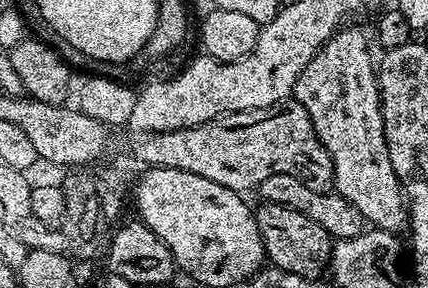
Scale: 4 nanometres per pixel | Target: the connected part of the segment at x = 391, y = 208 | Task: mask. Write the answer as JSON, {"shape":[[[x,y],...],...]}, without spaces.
{"shape":[[[349,28],[338,29],[315,59],[303,67],[295,100],[307,107],[313,130],[331,155],[336,193],[359,207],[370,226],[400,234],[407,225],[407,202],[387,151],[375,57],[369,54],[364,31]]]}

